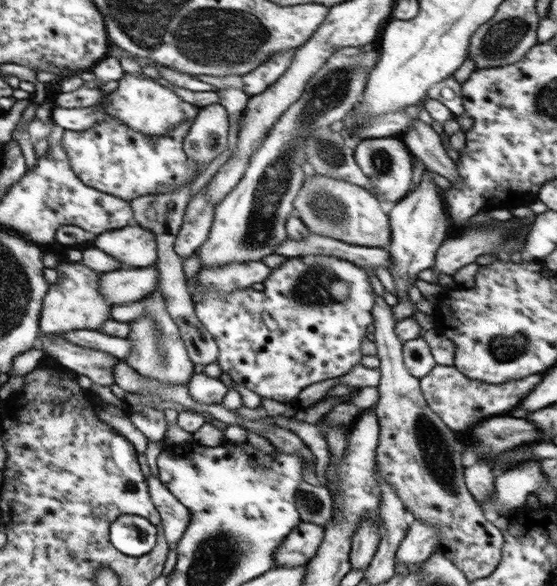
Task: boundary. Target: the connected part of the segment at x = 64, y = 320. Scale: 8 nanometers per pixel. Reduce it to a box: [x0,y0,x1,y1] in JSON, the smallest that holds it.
[39,260,113,335]

